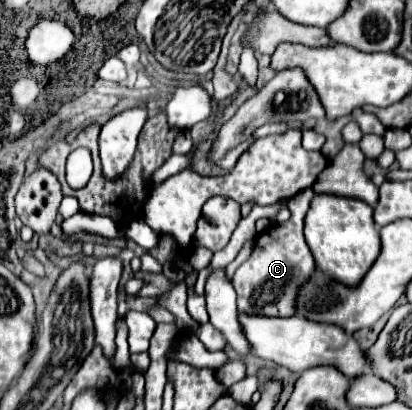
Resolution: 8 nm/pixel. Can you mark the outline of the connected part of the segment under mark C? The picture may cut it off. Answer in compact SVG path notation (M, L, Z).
M304 189L290 199L292 217L282 225L272 225L258 235L256 245L248 261L236 269L232 283L238 293L238 311L256 313L266 317L290 317L294 315L294 301L298 287L314 271L314 257L304 239L304 217L314 197L312 189Z

